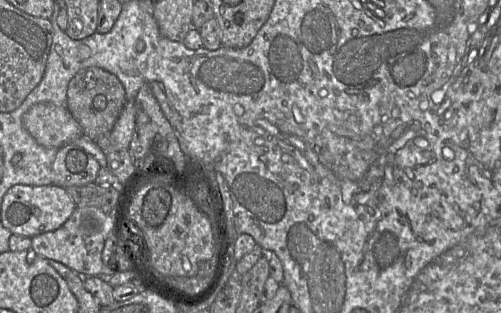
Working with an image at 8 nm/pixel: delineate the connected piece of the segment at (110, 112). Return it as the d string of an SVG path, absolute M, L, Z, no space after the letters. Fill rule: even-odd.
M99 67L80 70L68 84L67 109L81 126L83 134L92 140L111 133L126 102L125 89L120 80Z

